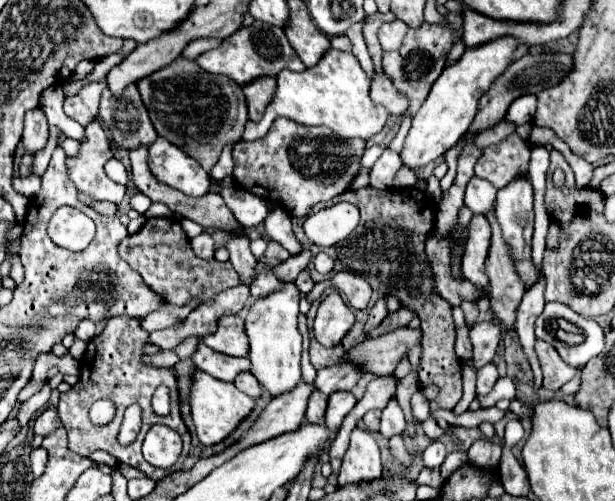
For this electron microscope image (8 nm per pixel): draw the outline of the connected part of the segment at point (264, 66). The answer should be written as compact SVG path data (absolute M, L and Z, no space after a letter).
M255 22L249 28L237 30L233 36L225 38L219 48L213 48L213 50L201 54L197 58L197 64L205 72L231 78L239 86L251 84L257 78L277 76L285 68L287 70L293 70L293 72L303 72L305 70L305 64L301 62L301 58L297 56L297 52L289 44L289 40L287 40L287 36L285 36L285 32L281 28L273 28L273 26L265 24L265 34L259 34L261 30L263 30L263 24L261 22Z

